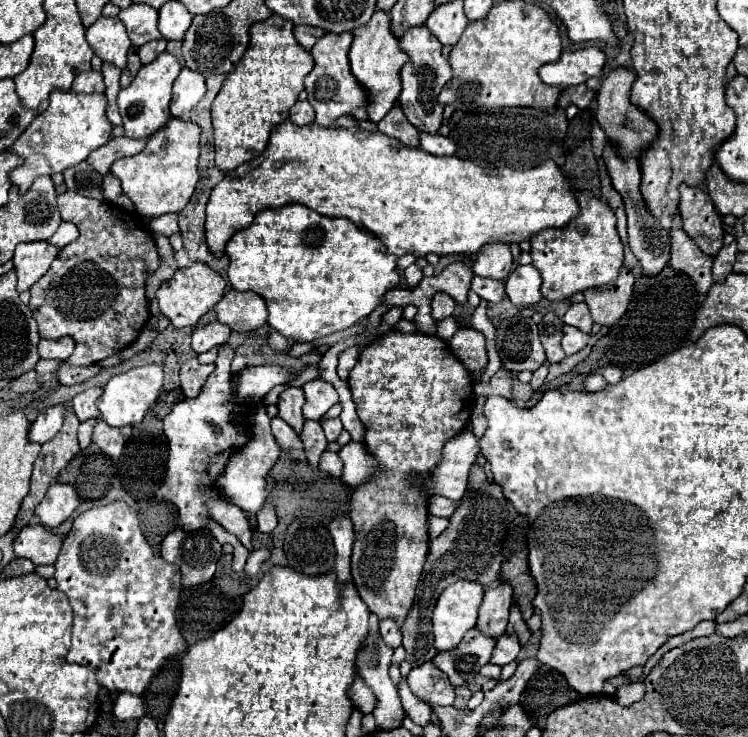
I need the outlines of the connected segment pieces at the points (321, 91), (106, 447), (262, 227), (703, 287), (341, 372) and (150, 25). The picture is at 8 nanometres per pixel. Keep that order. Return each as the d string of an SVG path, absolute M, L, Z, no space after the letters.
M340 32L340 34L324 34L314 48L310 50L314 58L314 68L304 80L304 88L308 92L308 102L316 112L316 124L330 128L336 126L340 116L350 114L352 110L368 110L370 106L370 92L352 76L350 62L348 62L348 50L352 44L352 32Z
M100 420L98 426L94 428L92 442L94 442L104 454L108 454L110 458L120 458L122 448L124 448L126 440L130 438L130 432L132 432L130 426L126 426L126 428L110 428L104 420Z
M288 204L278 210L260 210L246 230L236 232L228 240L226 256L230 260L228 280L232 288L260 294L268 306L268 324L284 338L292 340L310 342L354 326L358 320L366 318L380 304L380 298L402 280L396 272L396 256L386 254L386 246L376 240L376 236L366 234L346 218L314 214L310 208L300 204Z
M672 228L670 230L670 266L674 268L674 270L678 270L678 272L686 272L694 282L696 282L696 290L700 292L700 294L706 294L708 292L708 288L712 286L712 258L710 256L706 256L696 244L694 244L694 240L690 240L688 236L686 236L686 232L684 230L678 230L678 228Z
M348 348L348 350L344 350L344 352L340 354L340 362L338 362L338 376L340 376L342 380L346 380L346 378L348 378L348 372L354 368L356 358L358 358L358 350L354 350L354 348Z
M132 4L130 8L120 10L118 20L122 20L122 24L128 30L128 38L130 42L140 48L142 44L150 42L150 40L158 40L160 32L156 28L156 20L158 20L158 12L150 10L144 4Z

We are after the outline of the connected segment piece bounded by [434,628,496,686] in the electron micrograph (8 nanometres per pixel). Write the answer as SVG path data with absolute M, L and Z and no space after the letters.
M472 628L462 644L450 652L438 652L434 664L448 674L452 686L460 686L478 676L480 668L490 662L496 640L488 634L482 634L478 628Z

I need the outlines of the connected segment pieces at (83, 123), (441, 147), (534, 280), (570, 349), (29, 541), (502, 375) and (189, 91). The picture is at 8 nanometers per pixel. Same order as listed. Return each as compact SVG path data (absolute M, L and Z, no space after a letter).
M52 92L46 112L38 114L26 128L26 132L22 132L20 138L8 148L10 152L24 156L24 164L10 172L10 182L18 186L18 190L24 194L32 186L36 176L52 176L86 160L92 150L110 140L110 132L112 124L106 118L104 94L78 96L72 92Z
M418 130L420 134L420 148L428 154L434 154L434 156L448 156L448 154L454 154L456 152L456 144L446 138L446 136L440 136L440 134L428 134L428 132L422 132Z
M530 264L530 266L516 266L506 280L506 294L512 300L512 304L520 306L530 306L538 302L540 296L540 272Z
M564 326L564 338L562 338L562 348L566 352L566 356L570 354L576 354L580 352L586 344L588 344L590 336L580 332L578 328L570 328L570 326Z
M42 524L24 526L14 538L16 558L28 558L38 564L54 564L62 548L62 538Z
M498 370L494 376L492 376L492 380L490 380L490 384L478 384L476 388L474 388L474 392L476 392L476 396L480 396L480 394L500 394L500 396L506 396L506 398L512 398L512 376L508 376L508 372L506 370Z
M182 68L178 80L174 82L174 92L170 102L172 116L184 116L192 112L204 98L204 94L206 94L204 76L198 76L190 68Z

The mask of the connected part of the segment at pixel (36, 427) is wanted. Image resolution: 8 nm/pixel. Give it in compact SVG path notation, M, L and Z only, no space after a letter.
M66 404L46 408L34 420L34 424L30 428L30 440L40 442L40 444L44 444L46 440L52 440L56 436L56 432L60 432L64 418L66 418Z

